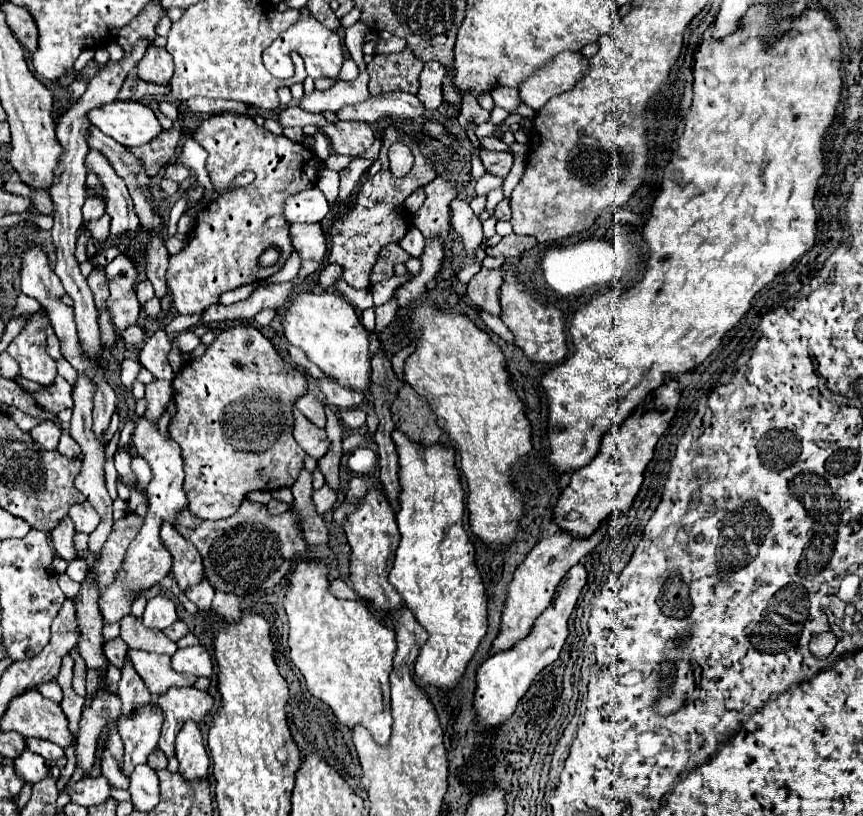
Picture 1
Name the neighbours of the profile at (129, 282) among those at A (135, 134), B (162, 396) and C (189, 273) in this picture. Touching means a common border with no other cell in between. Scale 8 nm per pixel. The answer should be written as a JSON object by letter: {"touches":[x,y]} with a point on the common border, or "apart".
{"A":"apart","B":"apart","C":"apart"}

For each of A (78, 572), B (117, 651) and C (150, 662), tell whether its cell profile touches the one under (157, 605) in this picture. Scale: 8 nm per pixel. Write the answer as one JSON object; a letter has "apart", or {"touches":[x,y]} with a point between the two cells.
{"A":"apart","B":"apart","C":"apart"}

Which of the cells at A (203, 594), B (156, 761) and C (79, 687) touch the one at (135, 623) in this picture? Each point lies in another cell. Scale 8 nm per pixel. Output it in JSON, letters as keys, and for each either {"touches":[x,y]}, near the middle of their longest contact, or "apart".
{"A":"apart","B":"apart","C":"apart"}

